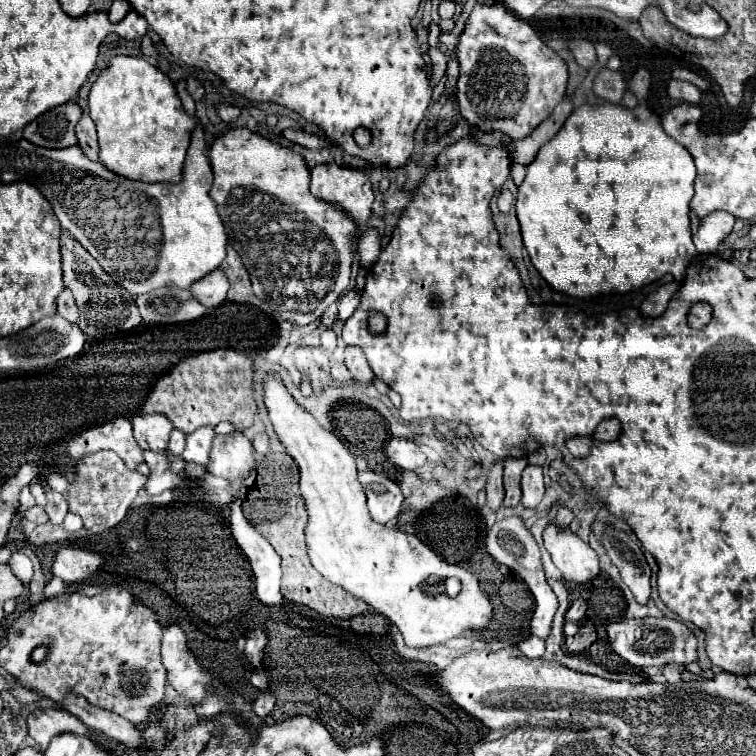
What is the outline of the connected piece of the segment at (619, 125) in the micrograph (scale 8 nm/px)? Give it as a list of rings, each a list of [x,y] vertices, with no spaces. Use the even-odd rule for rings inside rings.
[[[613,103],[577,107],[563,123],[561,131],[557,131],[557,135],[549,139],[549,143],[545,143],[541,151],[537,151],[537,159],[529,163],[523,183],[517,187],[515,209],[517,209],[517,219],[521,223],[523,243],[529,251],[531,263],[553,289],[581,299],[589,299],[601,293],[625,293],[625,291],[643,287],[651,281],[657,281],[665,273],[671,273],[675,275],[677,281],[681,281],[685,275],[687,263],[691,263],[691,259],[697,255],[695,245],[691,241],[691,229],[689,229],[689,201],[693,197],[693,181],[695,181],[693,157],[683,145],[679,145],[675,139],[665,135],[659,123],[659,117],[647,105],[637,105],[635,109],[627,109],[623,105],[613,105]]]

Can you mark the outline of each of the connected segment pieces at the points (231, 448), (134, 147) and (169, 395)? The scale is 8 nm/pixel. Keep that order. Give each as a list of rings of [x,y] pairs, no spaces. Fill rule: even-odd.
[[[227,433],[227,435],[215,435],[211,457],[207,470],[211,475],[223,477],[227,481],[241,479],[245,473],[249,473],[257,465],[255,451],[251,439],[241,433]]]
[[[117,55],[89,91],[89,117],[97,125],[99,161],[109,171],[145,183],[179,183],[195,119],[181,105],[165,73],[141,57]]]
[[[217,349],[195,355],[173,367],[153,385],[141,411],[169,415],[173,427],[185,433],[203,425],[215,427],[221,421],[231,421],[245,431],[257,413],[253,397],[253,361],[249,355],[233,349]]]

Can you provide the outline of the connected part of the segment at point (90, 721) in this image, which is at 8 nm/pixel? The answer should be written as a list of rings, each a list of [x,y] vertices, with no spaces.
[[[69,695],[61,707],[67,709],[69,713],[73,713],[75,717],[79,717],[89,729],[101,731],[107,737],[127,745],[129,749],[137,749],[137,747],[145,745],[143,733],[133,723],[129,723],[127,719],[121,719],[121,715],[117,715],[117,713],[109,713],[101,707],[89,705],[83,697]]]

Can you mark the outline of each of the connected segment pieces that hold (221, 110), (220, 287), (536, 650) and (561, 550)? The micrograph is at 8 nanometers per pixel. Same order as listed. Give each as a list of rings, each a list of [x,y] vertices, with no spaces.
[[[217,105],[217,113],[225,123],[233,123],[239,117],[239,107],[235,107],[235,105]]]
[[[221,269],[211,271],[209,275],[205,275],[203,279],[199,279],[197,283],[193,283],[189,287],[193,297],[197,301],[201,301],[201,305],[207,307],[207,309],[223,303],[225,295],[227,295],[227,289],[229,289],[229,281],[227,281],[227,277],[223,275]]]
[[[531,635],[529,639],[525,639],[525,641],[519,643],[519,651],[525,657],[529,657],[529,659],[541,659],[543,653],[545,653],[545,641],[539,639],[539,637],[535,637],[535,635]]]
[[[549,525],[543,533],[543,541],[567,581],[583,585],[599,575],[599,555],[569,529]]]

